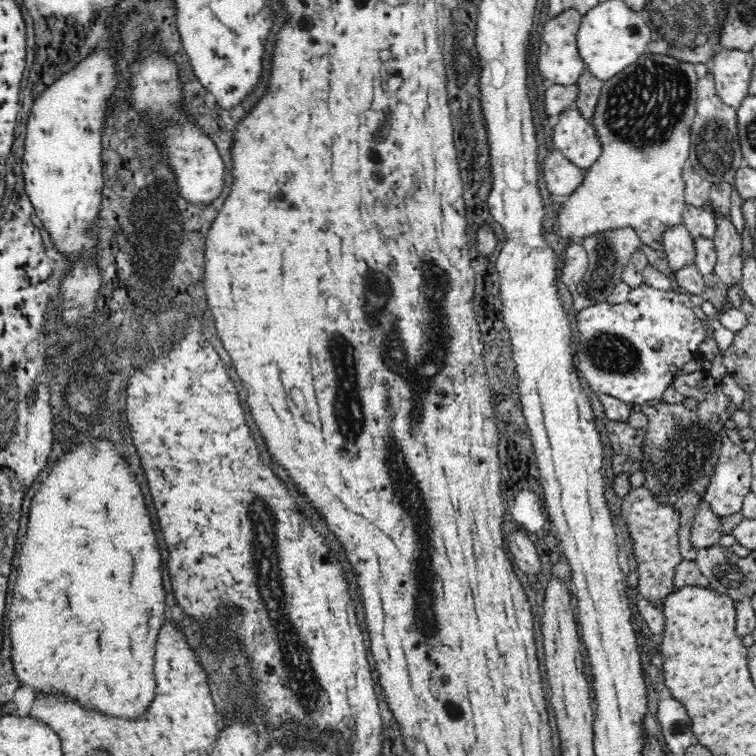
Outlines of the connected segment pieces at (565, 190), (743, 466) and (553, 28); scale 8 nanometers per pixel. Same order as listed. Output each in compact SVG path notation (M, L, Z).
M555 149L542 162L542 178L546 180L546 188L555 199L569 197L583 181L585 174L586 169L578 168Z
M724 428L721 434L722 448L718 452L718 462L714 466L710 484L708 484L703 498L720 517L741 512L744 496L751 492L751 480L753 477L751 456L744 451L743 441L738 436L738 428Z
M574 8L552 17L544 25L538 52L538 72L544 81L552 85L574 85L587 69L577 47L577 32L583 15Z

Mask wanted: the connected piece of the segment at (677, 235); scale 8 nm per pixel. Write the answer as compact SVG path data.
M684 224L674 226L663 234L663 251L672 272L695 262L695 242Z

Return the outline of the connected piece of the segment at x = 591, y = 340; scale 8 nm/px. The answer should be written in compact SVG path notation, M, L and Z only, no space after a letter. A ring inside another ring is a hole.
M643 283L629 292L629 298L624 304L610 304L604 300L577 312L580 336L574 343L575 366L588 386L597 394L613 396L630 406L660 399L664 390L675 383L675 377L683 366L692 359L701 358L698 348L707 335L704 322L696 317L689 297L688 293L679 292L676 285L663 291Z

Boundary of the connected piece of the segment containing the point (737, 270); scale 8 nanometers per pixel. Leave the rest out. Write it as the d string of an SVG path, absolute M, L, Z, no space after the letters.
M718 211L713 212L717 230L713 236L713 243L717 252L717 261L713 270L716 276L726 285L740 283L743 275L742 241L731 218L721 216Z

